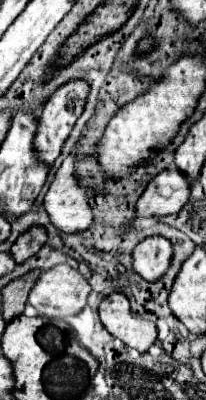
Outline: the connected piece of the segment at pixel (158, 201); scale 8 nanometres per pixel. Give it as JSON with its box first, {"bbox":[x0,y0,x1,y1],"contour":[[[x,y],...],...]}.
{"bbox":[136,170,190,216],"contour":[[[180,170],[158,172],[136,204],[138,216],[166,216],[176,214],[190,200],[190,182]]]}

